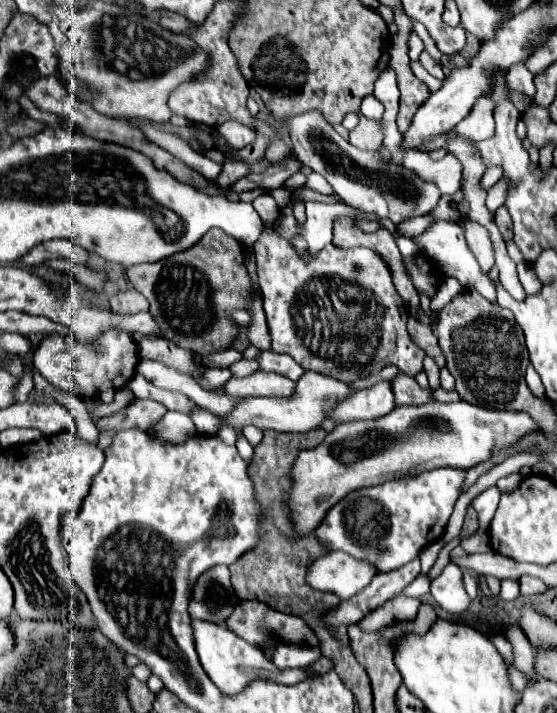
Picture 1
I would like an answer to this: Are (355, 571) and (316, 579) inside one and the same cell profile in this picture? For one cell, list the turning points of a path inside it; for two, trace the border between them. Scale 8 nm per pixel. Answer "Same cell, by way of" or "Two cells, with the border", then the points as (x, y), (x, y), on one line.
Same cell, by way of (328, 581)

